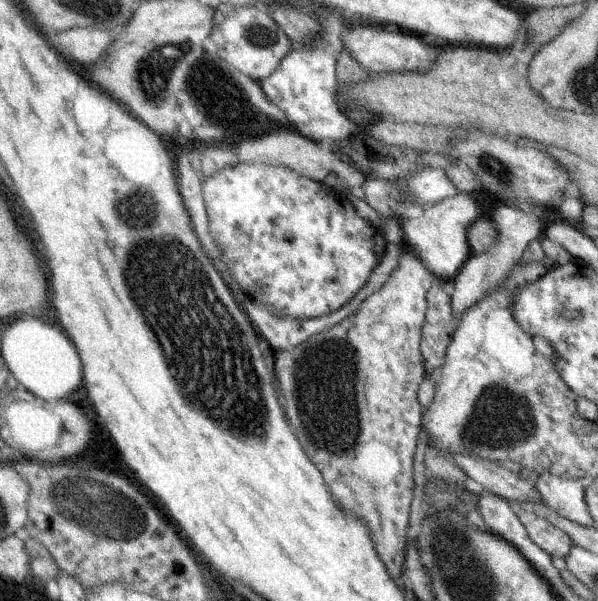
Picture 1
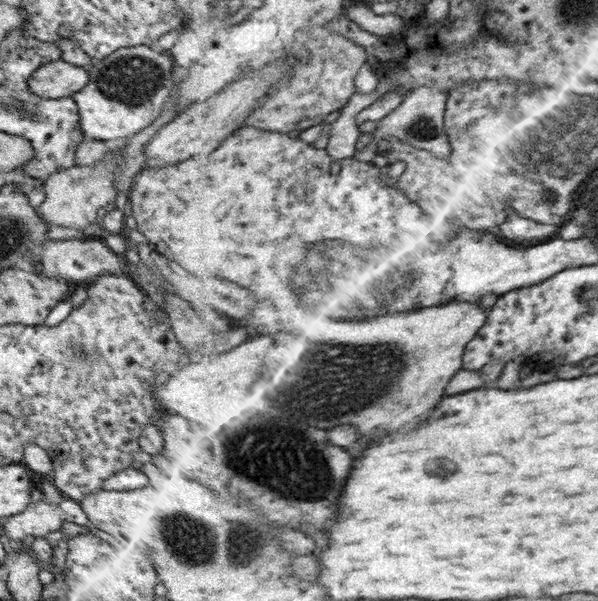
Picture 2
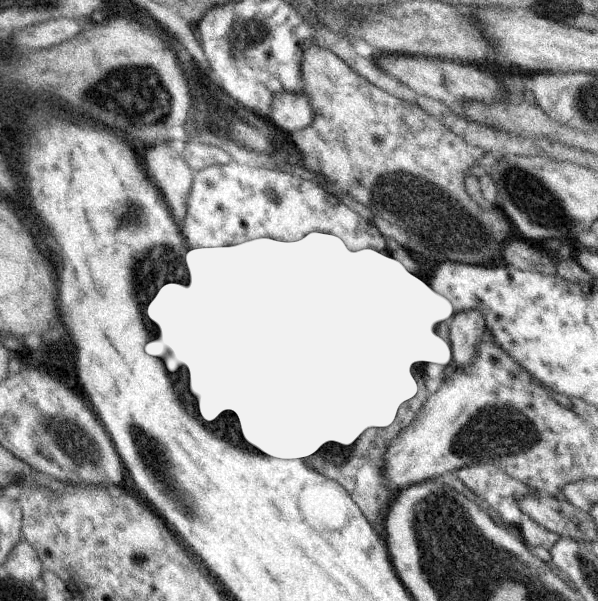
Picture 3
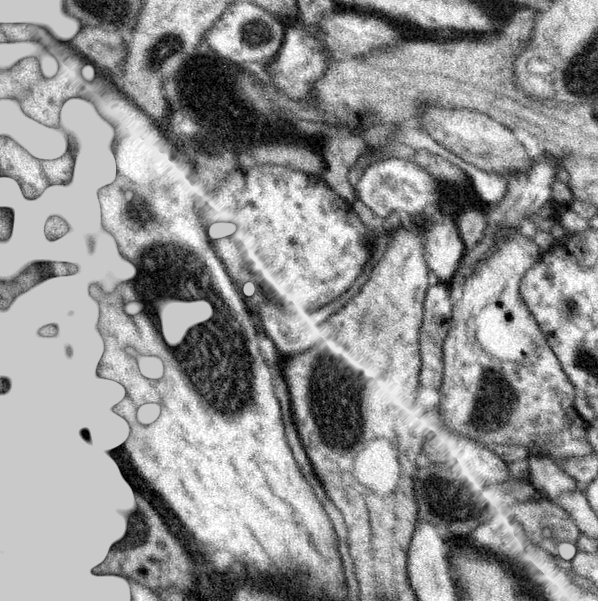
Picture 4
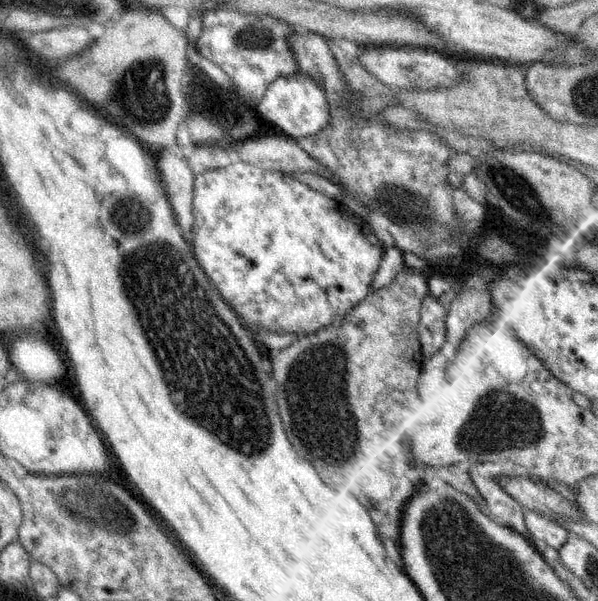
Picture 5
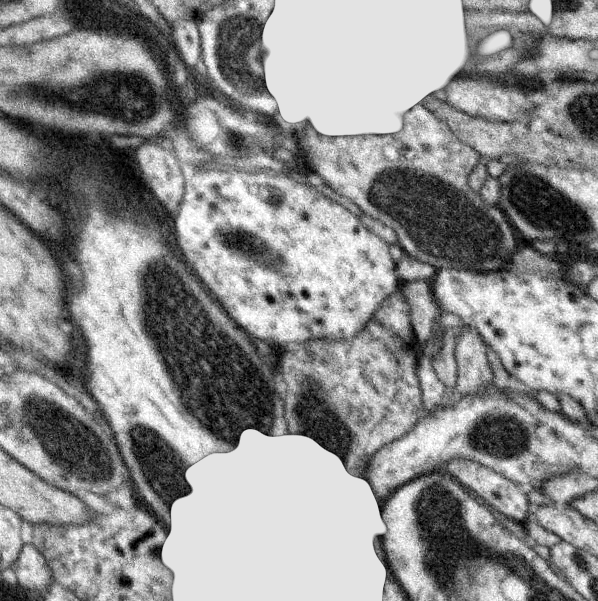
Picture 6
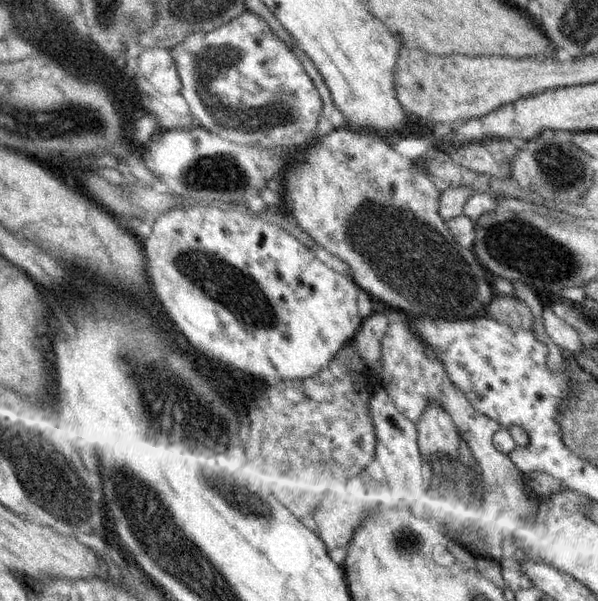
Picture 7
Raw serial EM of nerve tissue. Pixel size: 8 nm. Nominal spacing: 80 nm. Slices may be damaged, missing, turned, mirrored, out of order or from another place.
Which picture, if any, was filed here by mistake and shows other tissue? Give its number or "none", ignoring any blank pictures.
2

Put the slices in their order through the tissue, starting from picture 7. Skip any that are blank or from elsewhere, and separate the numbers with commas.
7, 6, 3, 5, 1, 4

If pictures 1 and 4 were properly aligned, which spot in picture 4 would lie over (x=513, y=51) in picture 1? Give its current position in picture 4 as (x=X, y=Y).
(x=509, y=46)

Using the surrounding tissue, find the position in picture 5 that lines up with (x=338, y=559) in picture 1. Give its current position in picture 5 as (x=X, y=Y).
(x=341, y=555)

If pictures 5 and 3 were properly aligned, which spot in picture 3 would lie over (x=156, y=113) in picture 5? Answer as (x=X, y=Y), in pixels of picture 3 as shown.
(x=159, y=109)

